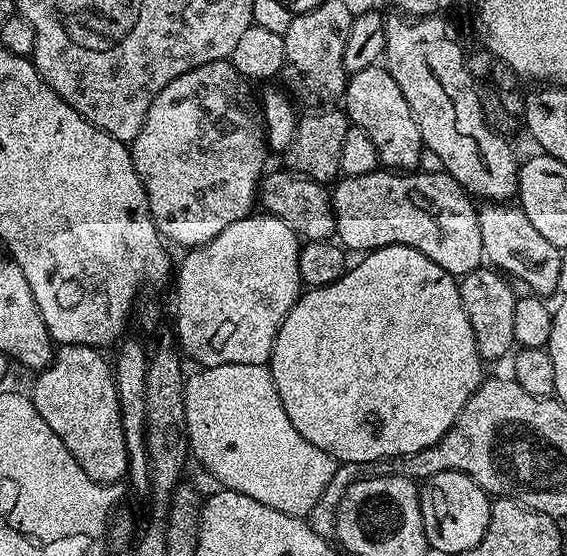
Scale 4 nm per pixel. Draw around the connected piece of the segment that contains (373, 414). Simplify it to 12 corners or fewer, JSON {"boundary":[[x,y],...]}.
{"boundary":[[408,246],[300,293],[269,369],[336,463],[421,452],[485,381]]}

